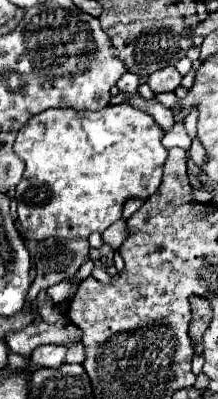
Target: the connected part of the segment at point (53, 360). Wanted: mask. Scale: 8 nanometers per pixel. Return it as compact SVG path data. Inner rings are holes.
M48 344L48 346L38 346L30 360L32 360L32 366L34 368L58 368L62 366L64 362L64 356L66 356L66 346L54 346L54 344Z

